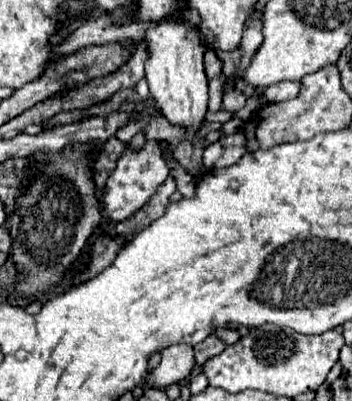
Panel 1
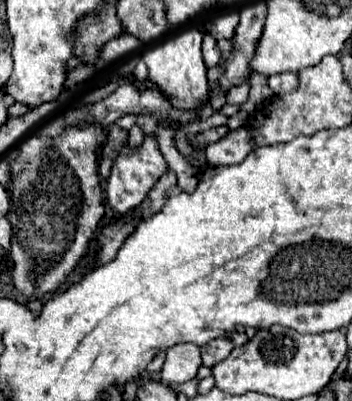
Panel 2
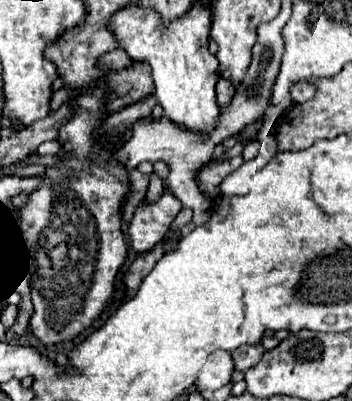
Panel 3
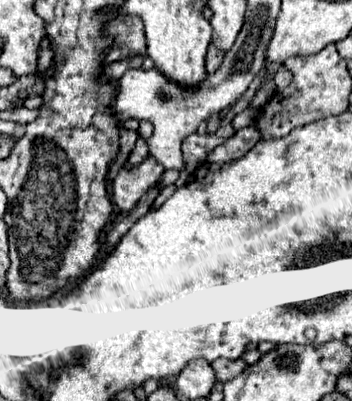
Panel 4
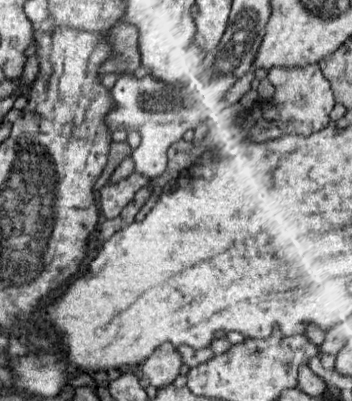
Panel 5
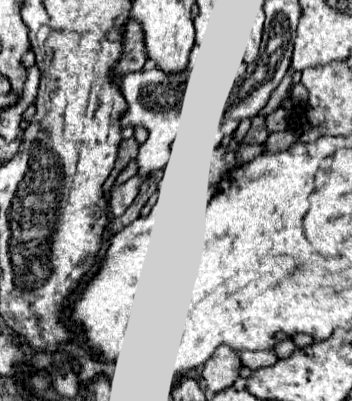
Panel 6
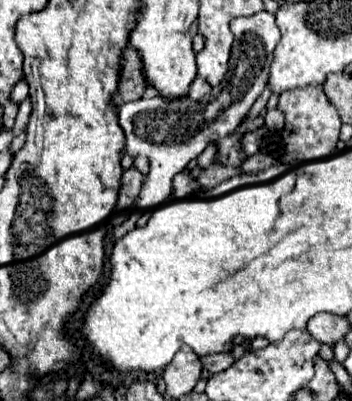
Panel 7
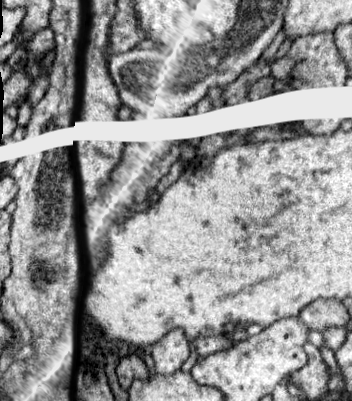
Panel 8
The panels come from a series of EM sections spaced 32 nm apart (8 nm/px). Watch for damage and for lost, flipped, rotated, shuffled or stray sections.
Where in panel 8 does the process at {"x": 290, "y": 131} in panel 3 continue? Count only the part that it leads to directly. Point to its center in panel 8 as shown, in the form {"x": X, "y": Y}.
{"x": 320, "y": 74}

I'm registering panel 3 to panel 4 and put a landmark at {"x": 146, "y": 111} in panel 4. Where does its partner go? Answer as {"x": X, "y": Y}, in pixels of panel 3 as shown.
{"x": 159, "y": 154}

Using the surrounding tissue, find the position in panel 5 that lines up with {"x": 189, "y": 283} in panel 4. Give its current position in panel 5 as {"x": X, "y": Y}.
{"x": 159, "y": 301}

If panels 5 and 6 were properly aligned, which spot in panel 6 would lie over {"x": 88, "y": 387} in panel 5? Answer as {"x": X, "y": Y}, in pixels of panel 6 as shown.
{"x": 104, "y": 383}

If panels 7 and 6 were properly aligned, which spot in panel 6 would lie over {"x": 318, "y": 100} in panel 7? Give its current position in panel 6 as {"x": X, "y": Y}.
{"x": 341, "y": 73}

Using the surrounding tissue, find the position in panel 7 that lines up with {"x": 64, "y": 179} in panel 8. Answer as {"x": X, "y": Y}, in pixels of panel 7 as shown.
{"x": 43, "y": 215}

